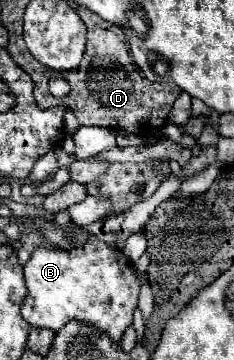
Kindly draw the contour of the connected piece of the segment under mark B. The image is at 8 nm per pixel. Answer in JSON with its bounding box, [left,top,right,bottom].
[21,237,141,341]

